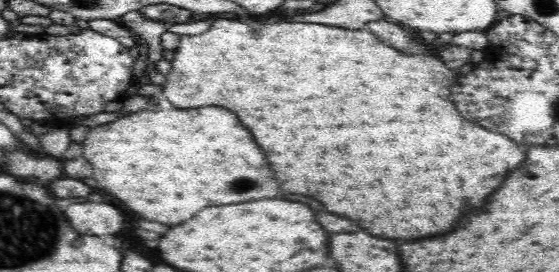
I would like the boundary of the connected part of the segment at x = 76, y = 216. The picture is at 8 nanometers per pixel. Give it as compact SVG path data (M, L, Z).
M72 203L64 211L68 223L78 233L94 233L94 235L114 235L120 231L122 213L108 203Z

